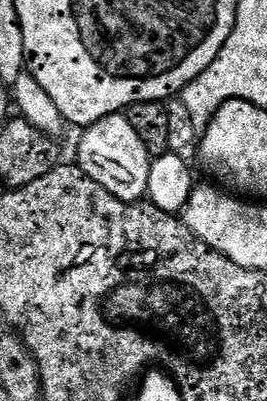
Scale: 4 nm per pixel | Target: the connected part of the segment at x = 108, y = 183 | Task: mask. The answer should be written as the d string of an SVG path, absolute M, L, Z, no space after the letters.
M125 114L109 115L81 132L82 140L78 143L77 166L82 168L92 181L96 181L108 193L126 203L138 203L146 195L148 189L148 173L152 157L148 149L144 149L144 141L128 125Z

